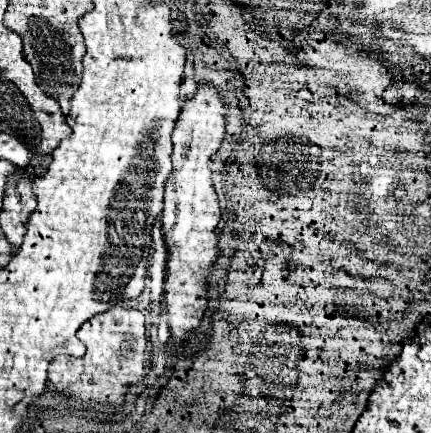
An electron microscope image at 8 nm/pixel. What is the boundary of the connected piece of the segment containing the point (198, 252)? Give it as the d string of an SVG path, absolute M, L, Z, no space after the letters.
M202 81L196 89L196 93L184 103L176 125L172 133L174 151L172 151L172 165L174 171L170 173L166 185L164 185L164 213L162 213L162 231L164 231L164 245L168 253L166 263L166 277L164 277L164 293L166 293L166 307L168 307L168 327L170 337L174 341L188 341L188 335L200 329L200 321L208 309L208 277L214 269L214 263L220 255L220 241L216 235L216 225L222 217L218 197L212 185L210 167L208 163L220 149L220 143L226 135L226 101L222 99L220 91L208 83Z

